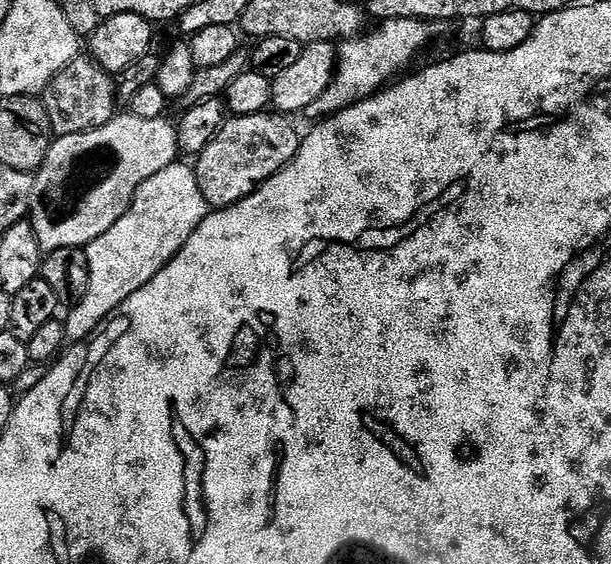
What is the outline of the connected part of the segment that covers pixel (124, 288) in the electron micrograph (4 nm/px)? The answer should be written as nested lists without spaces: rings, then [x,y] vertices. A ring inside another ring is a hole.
[[[175,163],[164,167],[164,171],[156,171],[156,175],[152,175],[152,179],[148,179],[136,191],[134,201],[123,217],[116,219],[116,223],[112,223],[112,227],[108,227],[108,231],[104,231],[100,239],[85,246],[90,272],[88,291],[84,299],[80,299],[78,304],[67,312],[70,314],[64,317],[66,335],[71,342],[87,340],[95,329],[117,311],[120,303],[128,299],[128,295],[136,295],[136,291],[140,291],[144,283],[151,281],[181,251],[184,243],[188,243],[192,231],[196,231],[196,227],[200,227],[200,223],[205,219],[208,206],[200,191],[198,177],[189,164],[187,166],[182,164]]]

